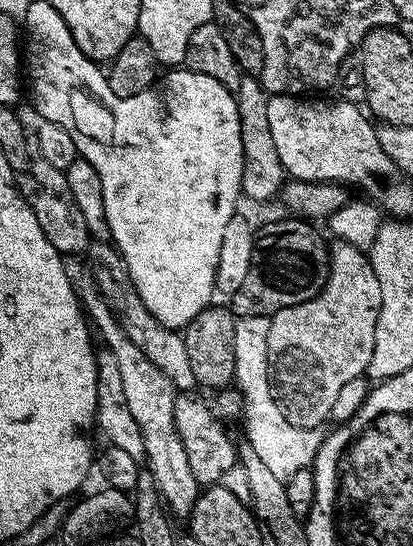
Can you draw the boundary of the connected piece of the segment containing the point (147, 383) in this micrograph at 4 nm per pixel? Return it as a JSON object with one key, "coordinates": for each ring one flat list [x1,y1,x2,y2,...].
{"coordinates":[[71,257,64,262,65,277,69,277,71,288,79,298,80,304,86,313,94,330,103,337,106,350,111,352,112,357,117,360,121,372,121,381,125,385,125,402,129,405,129,413,137,420,137,429,141,429,141,437,145,441,146,468,155,478,156,489,159,498,169,508,170,514,176,519,186,520,195,509,195,502,199,496,201,485,197,477,193,477,193,469,189,469,189,457,185,453,185,447,181,437,177,433,175,424,175,386,125,337,119,322,113,317,109,305,101,297,97,289,95,279,91,275,91,268,82,258]]}

